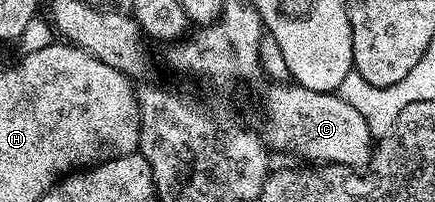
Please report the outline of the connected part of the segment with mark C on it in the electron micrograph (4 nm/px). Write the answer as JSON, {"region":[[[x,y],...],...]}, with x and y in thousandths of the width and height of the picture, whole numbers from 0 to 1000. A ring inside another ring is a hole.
{"region":[[[667,416],[669,426],[632,426],[614,465],[614,663],[609,644],[609,698],[616,728],[630,733],[632,723],[641,743],[671,743],[678,762],[690,762],[697,782],[717,782],[717,807],[724,812],[768,812],[772,822],[802,822],[809,832],[841,827],[851,802],[857,757],[857,678],[851,663],[848,619],[839,604],[839,579],[830,574],[828,554],[793,495],[779,480],[770,455],[729,455],[726,446],[713,446],[699,426],[685,416]]]}

